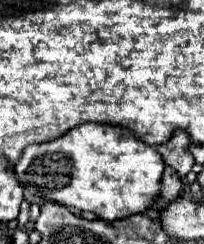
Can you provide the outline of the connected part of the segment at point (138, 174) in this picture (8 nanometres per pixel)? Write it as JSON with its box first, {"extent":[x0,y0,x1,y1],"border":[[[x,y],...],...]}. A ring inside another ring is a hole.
{"extent":[16,123,164,221],"border":[[[86,123],[54,141],[28,145],[16,167],[18,179],[30,195],[116,221],[150,207],[160,193],[164,161],[154,147],[142,145],[130,129]]]}

